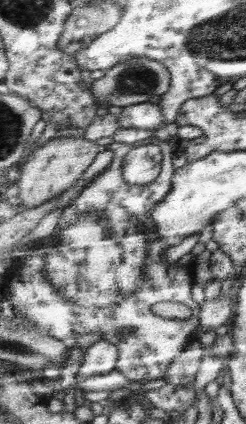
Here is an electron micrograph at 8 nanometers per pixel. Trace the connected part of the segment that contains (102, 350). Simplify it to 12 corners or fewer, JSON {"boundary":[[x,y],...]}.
{"boundary":[[102,338],[83,356],[78,383],[113,372],[119,348]]}

